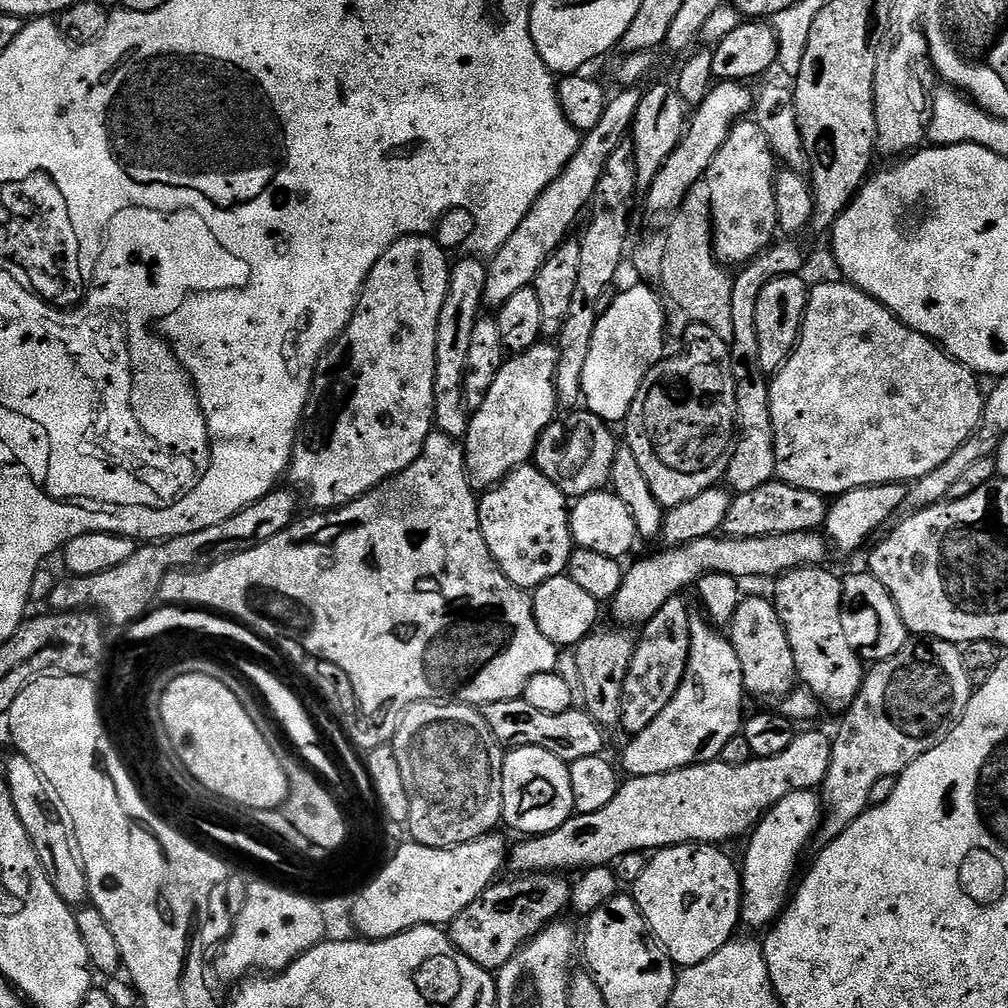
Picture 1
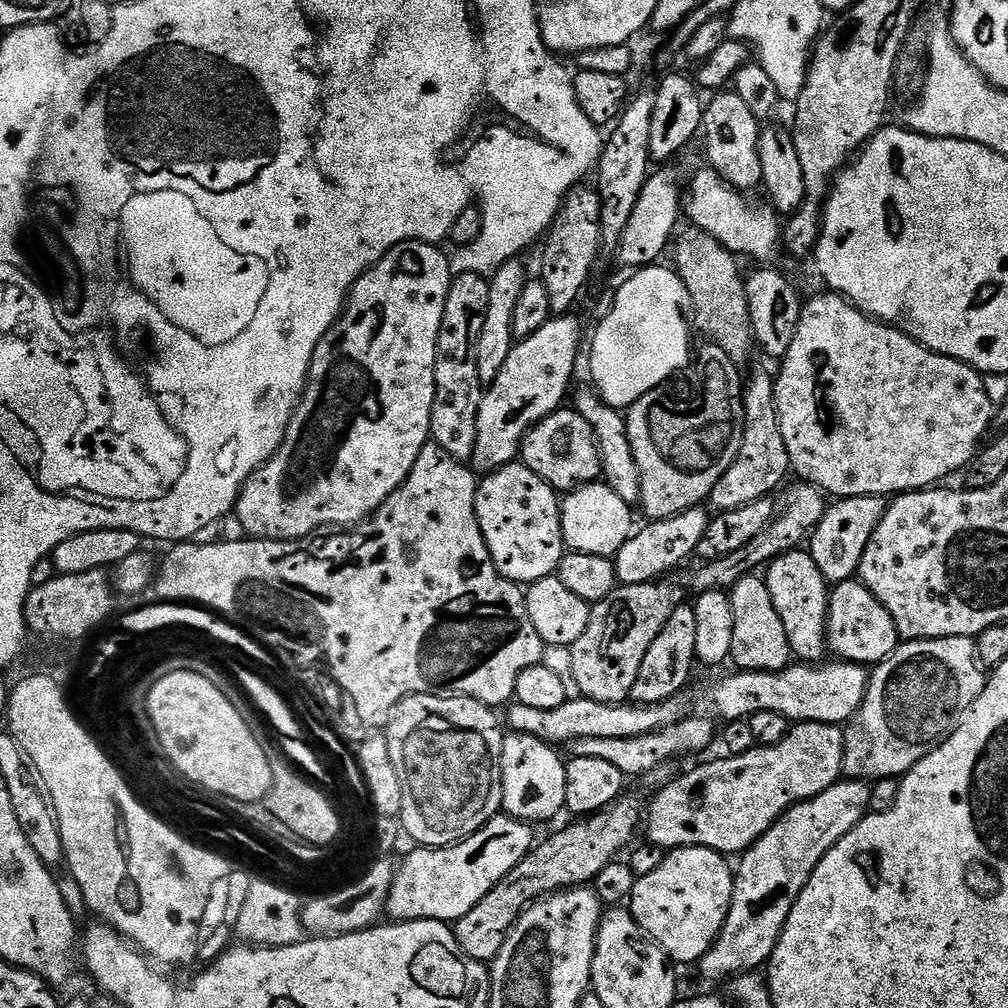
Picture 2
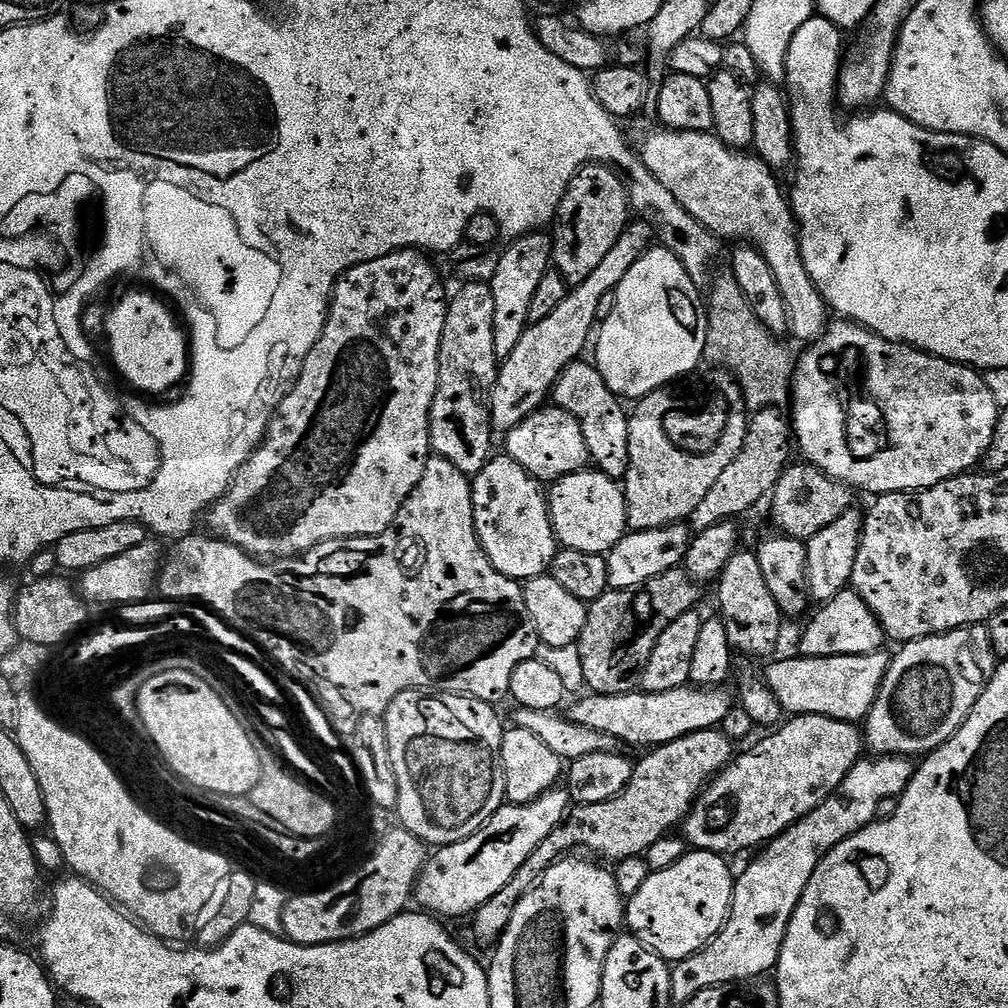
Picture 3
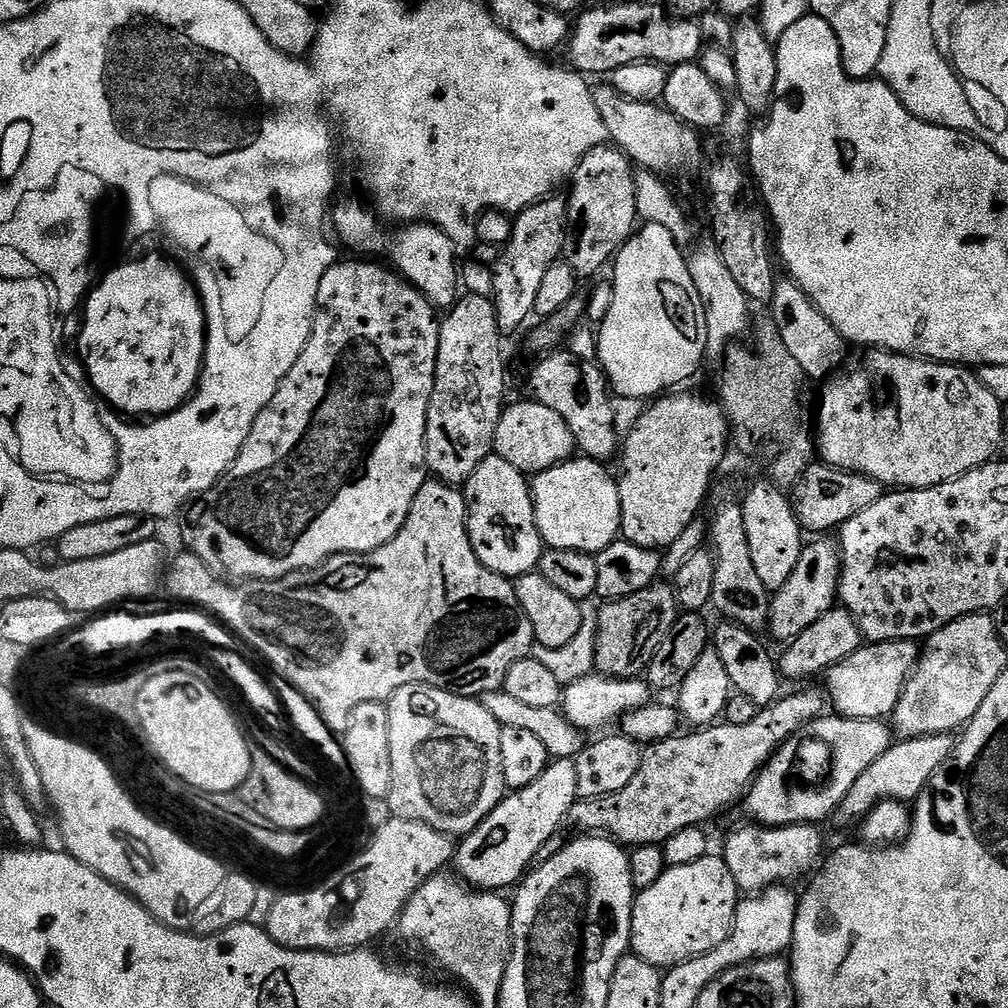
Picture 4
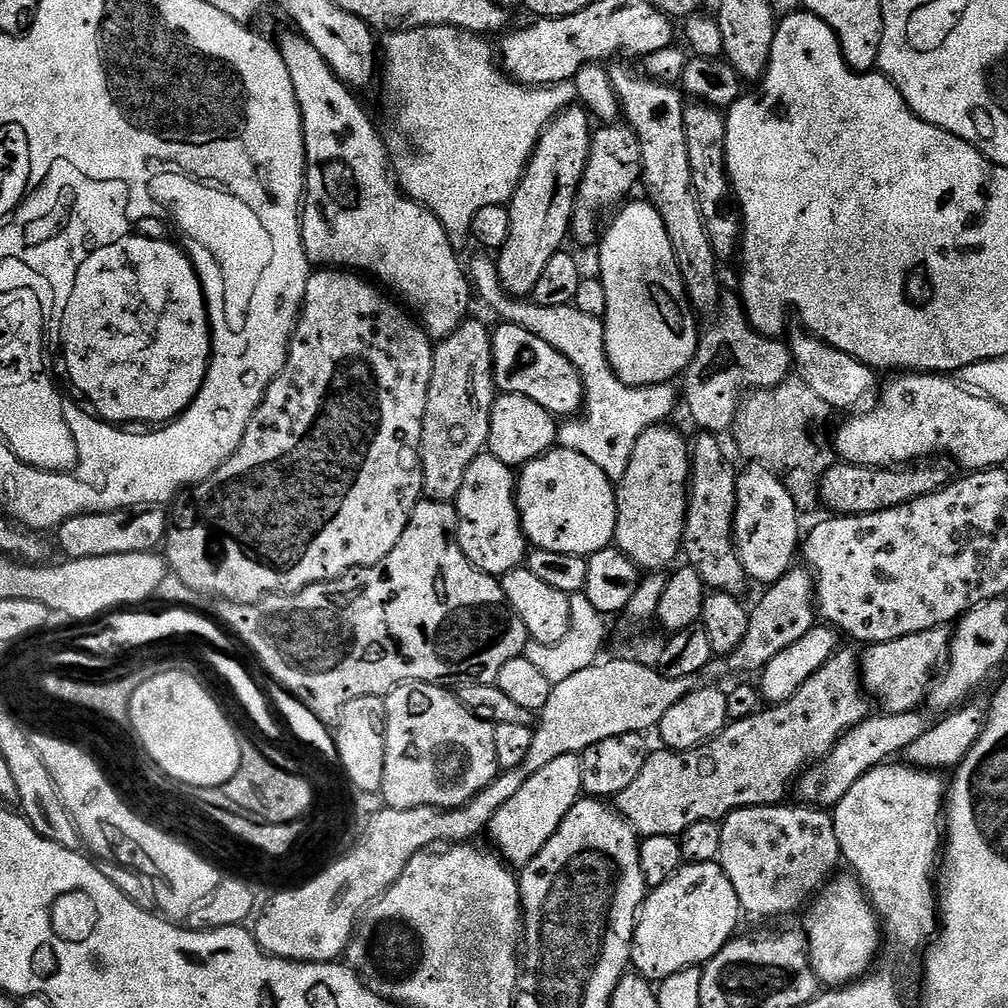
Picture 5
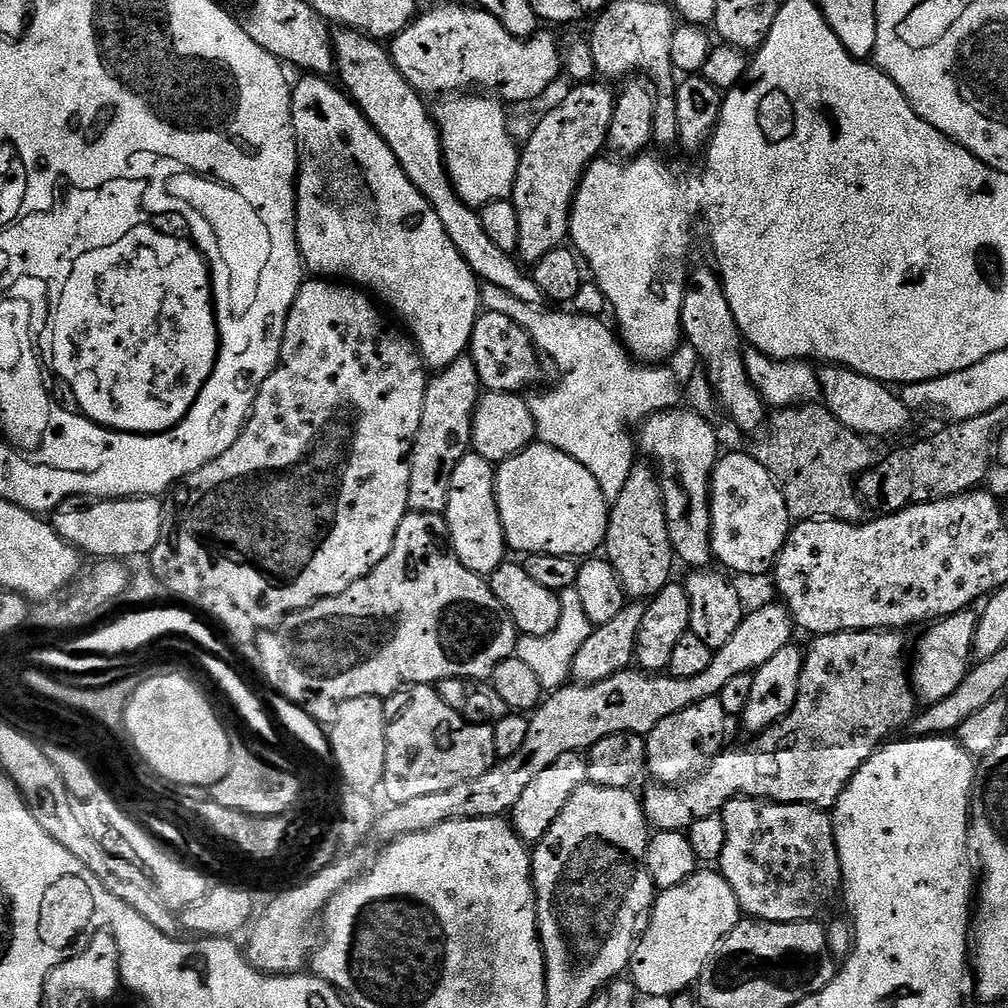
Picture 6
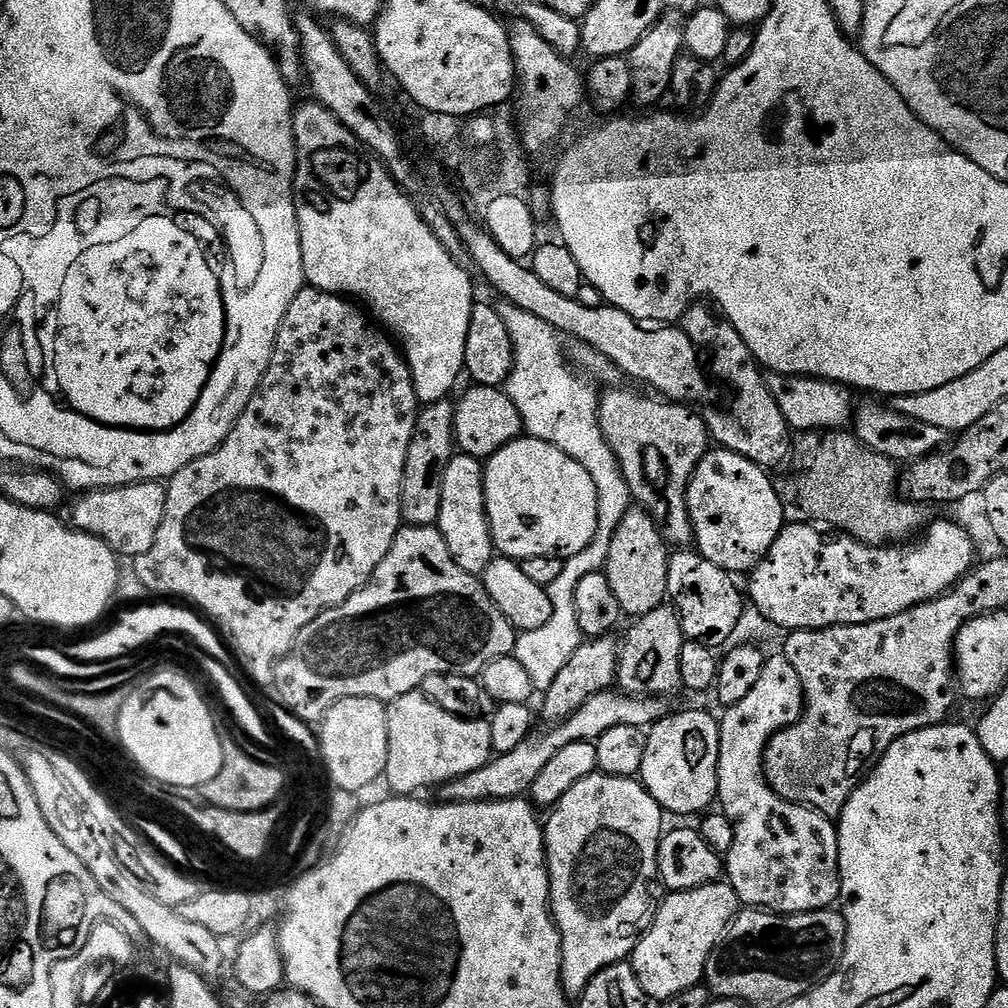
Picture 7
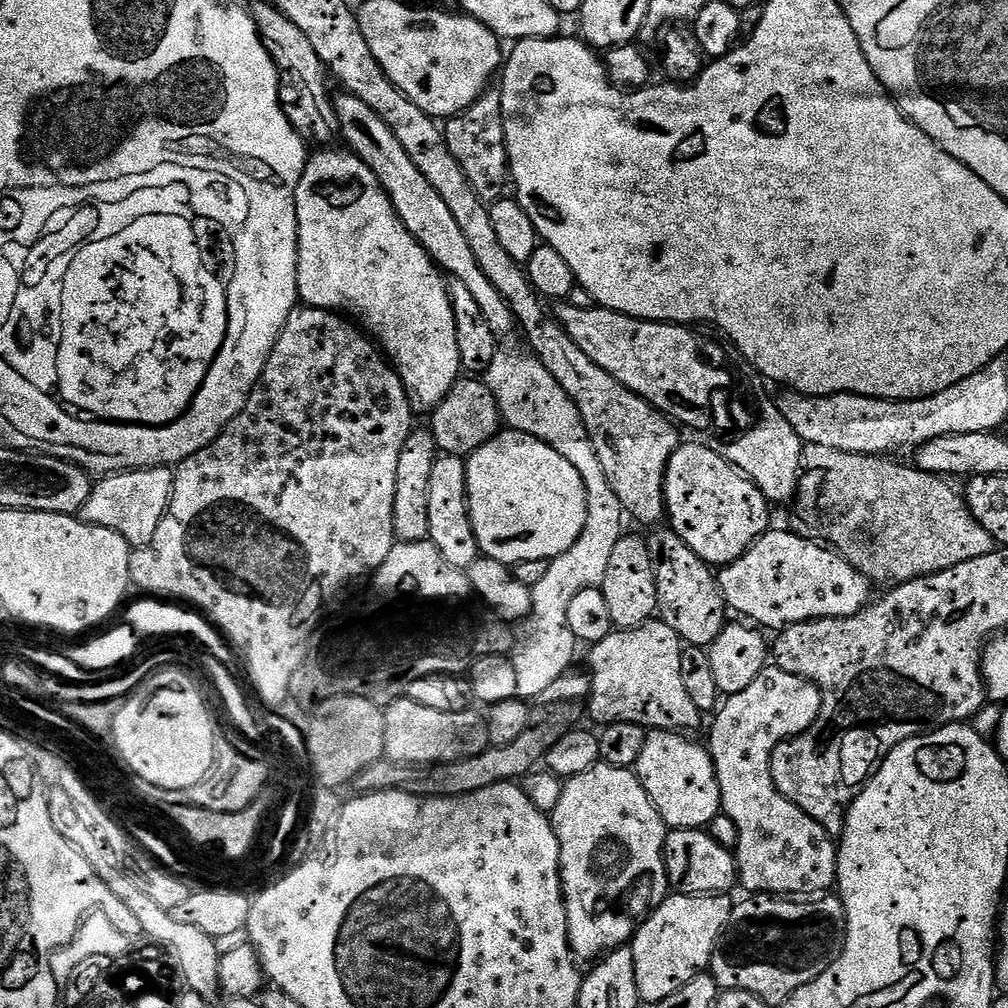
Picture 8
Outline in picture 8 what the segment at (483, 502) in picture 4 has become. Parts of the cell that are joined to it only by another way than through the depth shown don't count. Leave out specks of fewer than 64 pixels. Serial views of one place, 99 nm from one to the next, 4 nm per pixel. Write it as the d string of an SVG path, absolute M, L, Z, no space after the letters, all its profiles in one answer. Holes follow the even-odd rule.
M437 455L434 470L430 470L429 484L429 520L430 534L428 539L450 562L450 566L466 570L482 553L478 538L474 538L474 528L468 513L468 491L466 490L466 460L462 456Z

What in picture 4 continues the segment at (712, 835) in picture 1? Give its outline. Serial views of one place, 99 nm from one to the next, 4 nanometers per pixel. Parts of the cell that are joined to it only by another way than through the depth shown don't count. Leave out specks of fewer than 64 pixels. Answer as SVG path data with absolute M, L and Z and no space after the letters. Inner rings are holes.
M825 714L799 728L776 749L744 793L742 809L751 823L765 828L821 823L820 820L835 813L858 776L872 766L893 742L893 731L885 721Z

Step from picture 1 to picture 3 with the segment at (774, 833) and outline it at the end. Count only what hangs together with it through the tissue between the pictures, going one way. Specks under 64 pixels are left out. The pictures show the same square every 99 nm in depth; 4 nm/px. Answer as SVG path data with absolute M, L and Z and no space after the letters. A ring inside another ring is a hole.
M881 756L879 758L861 758L853 766L849 773L843 778L840 785L826 798L821 805L806 818L794 822L782 835L775 836L768 841L766 847L759 853L760 857L745 870L744 873L735 877L732 886L732 908L728 911L728 920L724 924L724 929L715 936L711 942L698 954L690 954L690 958L677 960L671 965L673 1005L682 1006L690 1002L702 990L717 988L723 984L739 984L751 981L753 978L764 978L764 976L775 969L782 942L786 938L786 930L790 926L790 918L810 882L810 874L818 866L820 858L834 846L841 844L846 838L858 834L866 825L873 823L881 815L880 807L889 800L895 801L910 786L912 775L916 773L917 765L906 756Z

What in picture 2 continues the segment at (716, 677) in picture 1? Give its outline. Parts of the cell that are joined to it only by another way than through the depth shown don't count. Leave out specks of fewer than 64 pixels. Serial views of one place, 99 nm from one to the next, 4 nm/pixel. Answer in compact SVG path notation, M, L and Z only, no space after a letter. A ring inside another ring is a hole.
M693 714L686 720L679 720L676 724L634 738L578 738L567 745L566 752L569 757L603 758L613 766L618 766L626 778L647 777L656 768L663 768L672 762L668 760L688 756L691 752L706 751L712 744L712 724L711 719Z

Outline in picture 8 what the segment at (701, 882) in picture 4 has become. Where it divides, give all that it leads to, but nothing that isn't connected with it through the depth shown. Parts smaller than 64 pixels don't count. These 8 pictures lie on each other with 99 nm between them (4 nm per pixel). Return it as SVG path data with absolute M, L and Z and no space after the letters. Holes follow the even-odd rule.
M728 894L719 896L682 896L669 895L669 900L664 900L652 912L652 917L644 925L635 929L630 941L634 970L636 971L636 985L641 1001L652 1003L655 1006L660 1000L669 998L676 990L686 986L696 975L703 973L712 963L714 946L728 924L732 913L733 897Z

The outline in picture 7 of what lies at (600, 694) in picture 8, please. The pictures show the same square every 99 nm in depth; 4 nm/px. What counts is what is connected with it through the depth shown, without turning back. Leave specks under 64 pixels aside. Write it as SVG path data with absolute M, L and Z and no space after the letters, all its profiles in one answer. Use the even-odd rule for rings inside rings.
M662 606L639 617L636 624L620 644L620 663L616 666L619 691L630 696L671 697L671 692L681 691L678 654L682 654L684 631L675 607Z

